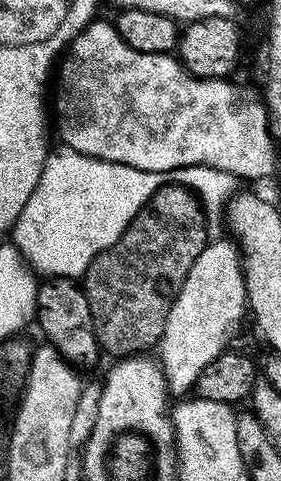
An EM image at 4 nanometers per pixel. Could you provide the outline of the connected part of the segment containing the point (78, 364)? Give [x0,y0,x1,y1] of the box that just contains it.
[35,277,101,369]

